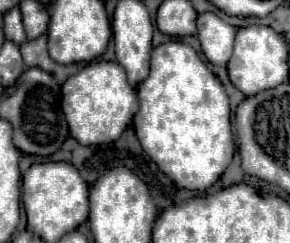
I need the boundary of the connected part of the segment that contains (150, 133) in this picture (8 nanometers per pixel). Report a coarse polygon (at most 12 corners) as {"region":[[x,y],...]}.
{"region":[[155,47],[137,87],[143,151],[211,187],[235,143],[227,93],[197,51]]}

